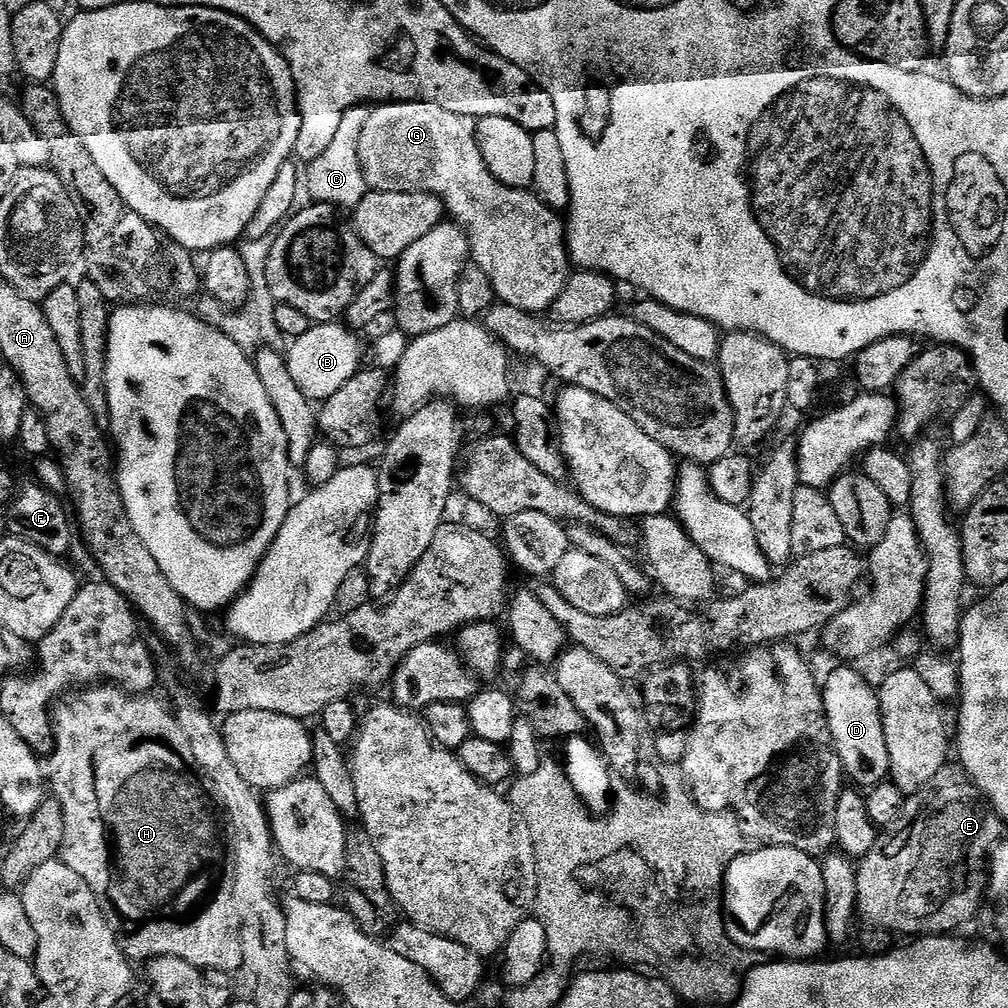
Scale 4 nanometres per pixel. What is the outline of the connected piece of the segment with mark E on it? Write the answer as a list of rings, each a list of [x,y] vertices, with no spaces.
[[[945,766],[942,770],[938,770],[938,774],[934,774],[934,778],[926,788],[921,792],[909,795],[904,802],[904,817],[900,823],[896,825],[891,834],[877,843],[876,848],[867,858],[859,863],[856,874],[856,881],[858,882],[858,898],[856,899],[856,906],[861,917],[868,919],[867,923],[873,928],[884,928],[886,931],[908,936],[904,938],[923,938],[925,936],[947,936],[949,934],[959,933],[959,928],[964,928],[976,915],[980,912],[980,903],[983,902],[984,896],[986,900],[986,893],[988,892],[988,882],[990,879],[990,861],[992,858],[992,851],[994,851],[1000,843],[1005,839],[1004,828],[1006,828],[1006,821],[992,809],[992,805],[988,803],[985,795],[981,792],[971,778],[968,777],[967,772],[963,767]]]

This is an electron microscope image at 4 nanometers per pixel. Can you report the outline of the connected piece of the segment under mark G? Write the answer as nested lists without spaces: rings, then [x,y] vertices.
[[[419,100],[381,103],[369,111],[366,126],[360,130],[358,162],[371,191],[432,195],[440,199],[445,213],[467,232],[472,247],[471,263],[486,270],[499,303],[533,314],[555,309],[558,298],[568,289],[570,277],[565,221],[561,217],[559,220],[557,209],[543,204],[535,191],[511,188],[490,174],[482,150],[478,150],[473,125],[467,119],[449,116],[433,104],[421,104]]]

